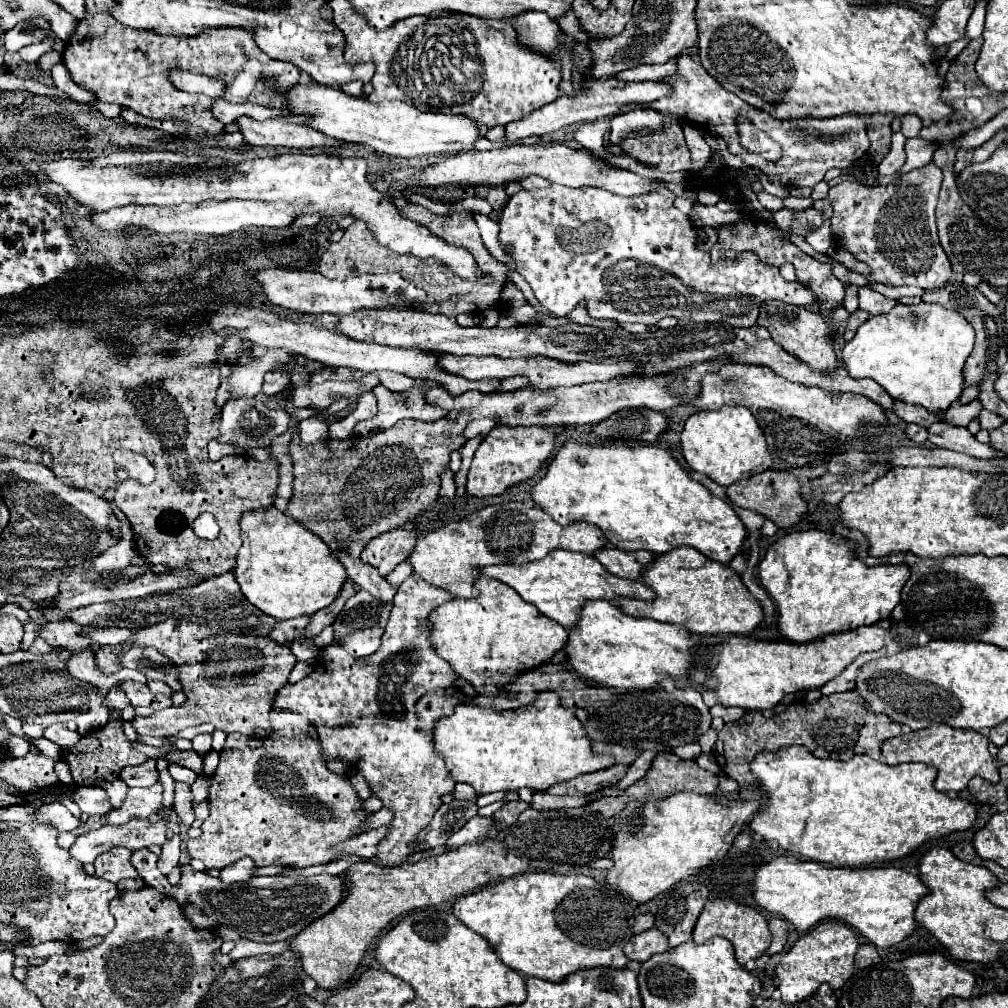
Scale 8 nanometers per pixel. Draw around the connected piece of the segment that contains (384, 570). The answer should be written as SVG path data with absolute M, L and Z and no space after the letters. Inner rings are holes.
M394 528L386 534L376 536L364 546L362 560L378 568L380 576L388 576L402 560L408 558L408 552L412 550L412 544L418 540L416 528Z

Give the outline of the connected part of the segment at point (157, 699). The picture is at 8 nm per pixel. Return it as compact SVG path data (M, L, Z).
M128 680L128 682L120 682L126 698L130 700L130 706L136 708L136 706L150 706L150 708L168 708L172 706L172 698L170 696L164 696L164 694L152 694L148 690L146 684L142 682L134 682L134 680Z

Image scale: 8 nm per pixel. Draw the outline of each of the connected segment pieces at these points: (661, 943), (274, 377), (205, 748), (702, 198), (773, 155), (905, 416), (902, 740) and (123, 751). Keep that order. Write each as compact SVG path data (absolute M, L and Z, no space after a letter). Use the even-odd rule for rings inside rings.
M650 928L634 936L634 940L630 940L624 946L624 954L628 956L628 960L636 960L636 962L646 962L650 956L664 950L668 950L668 938L658 928Z
M268 372L268 374L264 376L262 394L274 396L274 394L278 394L286 384L290 384L290 372Z
M198 734L192 740L192 744L194 744L194 750L204 756L204 754L208 754L212 750L212 734Z
M700 188L700 190L696 192L696 198L698 198L698 202L700 202L700 204L714 206L722 196L720 196L720 192L716 192L714 188Z
M740 116L738 120L738 134L740 134L740 144L752 152L758 154L762 158L766 158L768 162L778 162L782 158L782 148L780 144L776 144L768 134L764 134L762 130L758 130L748 118Z
M894 402L892 412L894 412L900 420L904 420L904 422L908 422L908 424L918 424L918 426L924 426L924 428L928 428L928 426L934 424L934 422L940 422L940 414L932 414L932 412L928 412L926 408L920 408L920 406L914 406L914 404Z
M930 724L924 730L890 738L882 746L882 756L890 766L906 762L922 762L934 766L938 770L934 786L940 792L962 792L974 776L982 776L984 780L990 780L994 784L998 782L998 766L988 752L988 738L980 732L956 730L946 724Z
M112 708L106 726L94 730L94 732L88 734L88 736L82 736L76 746L66 748L66 750L62 752L60 760L68 764L70 774L72 774L72 778L74 778L74 782L76 782L78 786L84 786L84 784L88 786L88 784L94 784L94 782L118 778L120 772L122 772L126 766L138 766L138 764L142 764L142 762L148 760L146 754L138 754L138 752L132 750L132 744L130 744L128 738L124 736L122 724L124 724L122 710Z

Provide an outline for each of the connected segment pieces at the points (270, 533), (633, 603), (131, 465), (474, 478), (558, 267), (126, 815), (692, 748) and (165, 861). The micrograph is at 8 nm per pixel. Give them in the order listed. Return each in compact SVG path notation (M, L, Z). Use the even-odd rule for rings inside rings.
M274 506L244 514L240 526L242 548L236 558L236 580L250 604L276 620L290 620L312 616L336 600L348 574L320 536Z
M680 546L668 554L658 556L644 572L642 582L650 586L658 598L652 602L620 598L618 606L622 612L634 618L652 618L658 622L680 624L694 634L750 634L760 626L764 612L762 604L748 592L742 584L742 578L728 566L708 560L698 550Z
M116 450L114 454L114 462L116 466L124 466L128 470L130 478L136 478L140 484L150 484L154 482L156 470L150 464L150 460L146 456L142 456L140 452L132 452L132 450Z
M504 424L496 426L486 434L484 442L478 446L474 454L466 494L476 498L488 498L506 492L510 486L528 482L538 474L546 460L552 460L554 450L556 450L556 432L552 432L546 426L518 426L518 428L508 428Z
M550 184L548 188L544 190L520 190L518 194L514 194L504 212L502 212L502 218L500 218L500 242L502 242L502 248L504 246L510 246L510 258L514 260L516 268L518 268L518 274L522 274L528 284L532 286L534 290L534 296L538 298L538 302L550 312L550 316L554 318L564 318L566 314L570 314L580 302L584 302L586 306L586 312L590 318L594 320L616 320L616 322L640 322L640 324L656 324L660 322L662 318L666 316L674 316L678 320L692 320L692 322L724 322L724 324L730 324L730 326L738 326L738 328L748 328L748 326L754 326L756 320L758 320L758 310L760 310L760 304L766 302L766 300L782 300L786 304L792 304L792 306L806 306L806 304L812 304L816 302L816 296L812 290L808 290L806 286L802 286L800 282L786 282L782 276L780 276L780 270L776 266L766 266L762 264L754 254L740 254L736 260L730 260L730 262L724 262L720 260L718 264L712 264L710 262L710 254L708 252L702 252L698 246L696 246L696 230L692 226L692 222L688 220L688 216L684 216L676 206L674 206L674 194L666 188L654 188L652 192L644 194L644 196L630 196L630 198L624 198L624 196L616 196L616 194L610 194L608 190L600 190L600 188L594 188L594 186L582 186L582 188L568 188L568 186L562 186L562 184Z
M150 786L150 788L130 788L122 808L112 810L110 814L103 816L104 822L109 825L122 825L130 822L132 818L146 818L152 812L158 812L162 808L162 786Z
M684 744L680 748L674 748L672 752L684 760L696 760L702 754L701 747L698 744Z
M172 838L168 840L168 846L164 848L158 864L160 864L160 872L162 874L168 874L176 864L178 864L178 858L180 858L180 838Z

